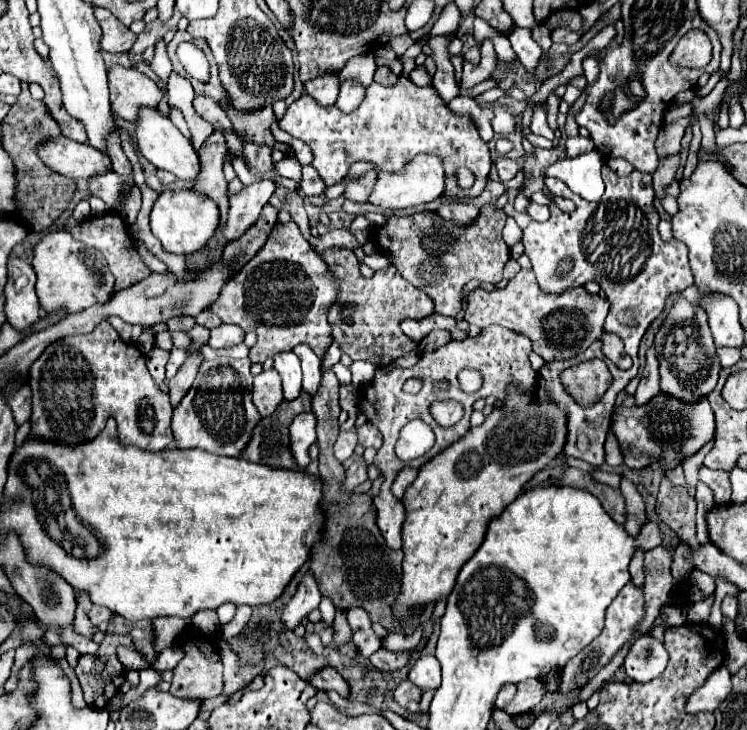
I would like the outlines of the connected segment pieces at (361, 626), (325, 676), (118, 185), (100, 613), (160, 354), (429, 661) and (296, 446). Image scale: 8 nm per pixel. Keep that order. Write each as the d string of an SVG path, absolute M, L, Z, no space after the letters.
M350 607L346 611L346 617L348 617L348 625L352 629L352 641L360 649L362 657L370 657L374 651L378 651L382 641L372 629L372 619L370 619L368 611L362 607Z
M326 667L324 671L318 671L314 677L310 677L310 683L316 689L324 689L324 691L336 691L340 697L348 699L350 697L350 685L348 681L334 669L334 667Z
M116 171L90 179L88 185L90 185L90 193L100 197L108 207L114 207L114 203L118 201L118 191L122 191L122 179L118 179Z
M94 605L92 609L90 609L90 621L98 627L100 623L108 623L110 621L110 617L112 617L112 611L110 609L106 609L106 607L100 607L100 605Z
M152 349L148 353L148 371L150 371L150 375L152 375L152 379L154 379L156 385L162 385L162 381L164 381L166 361L168 361L168 351Z
M422 655L418 657L418 661L412 665L410 673L408 673L408 679L420 687L422 691L428 691L428 689L436 689L440 687L440 663L434 655Z
M312 411L302 413L294 419L294 423L290 425L290 441L294 461L298 463L298 467L304 469L310 463L308 447L316 443L316 415Z

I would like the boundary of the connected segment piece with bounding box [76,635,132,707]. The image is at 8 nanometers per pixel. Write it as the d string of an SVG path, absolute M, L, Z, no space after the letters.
M106 635L98 655L80 655L76 675L84 689L84 699L90 707L104 707L124 681L124 667L116 657L116 645L132 645L130 637Z

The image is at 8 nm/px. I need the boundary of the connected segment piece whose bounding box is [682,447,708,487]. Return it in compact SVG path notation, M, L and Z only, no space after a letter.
M702 447L702 449L700 449L696 455L694 455L694 457L686 459L686 463L682 463L688 487L696 487L696 485L698 485L698 469L702 467L702 461L704 461L706 453L708 453L708 451L704 451L704 447Z

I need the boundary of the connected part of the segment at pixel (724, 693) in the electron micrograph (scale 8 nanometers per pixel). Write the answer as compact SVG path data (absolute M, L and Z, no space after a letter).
M722 665L718 667L702 687L698 687L690 699L686 701L686 713L702 713L702 711L714 711L730 693L730 673Z

